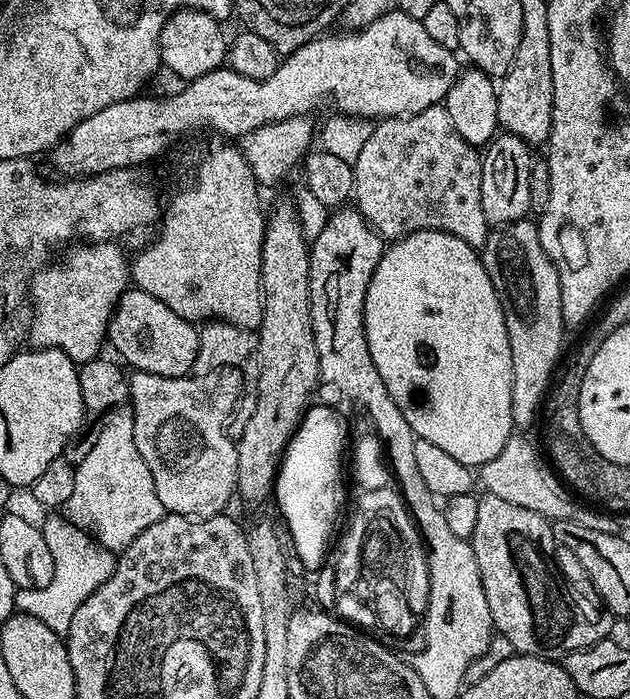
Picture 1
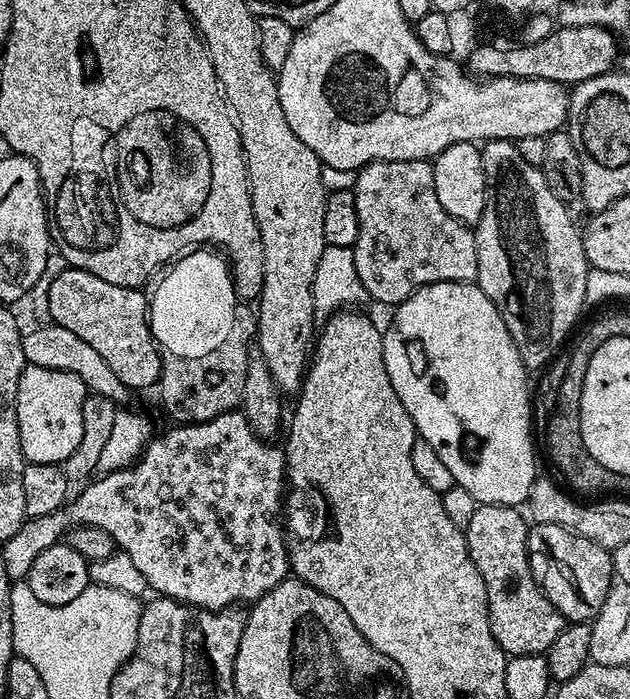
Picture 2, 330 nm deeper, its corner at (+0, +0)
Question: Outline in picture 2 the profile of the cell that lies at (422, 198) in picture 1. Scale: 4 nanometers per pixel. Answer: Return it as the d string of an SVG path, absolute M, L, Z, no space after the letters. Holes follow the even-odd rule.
M375 160L373 164L367 164L365 168L355 173L356 205L358 206L358 238L352 243L354 270L358 272L360 284L365 287L367 295L380 304L395 306L402 303L410 294L414 294L422 286L434 282L472 282L478 274L478 250L476 249L476 234L469 225L458 222L446 210L442 210L442 202L438 202L438 190L434 190L434 170L427 160Z

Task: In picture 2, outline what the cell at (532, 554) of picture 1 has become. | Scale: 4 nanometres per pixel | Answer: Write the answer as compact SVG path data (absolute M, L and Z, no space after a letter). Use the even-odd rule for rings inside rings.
M477 504L467 528L463 529L468 557L474 566L478 566L478 574L482 574L486 586L490 630L509 657L547 653L554 638L558 638L566 627L564 615L552 605L550 598L546 598L530 570L529 527L529 521L519 507Z

